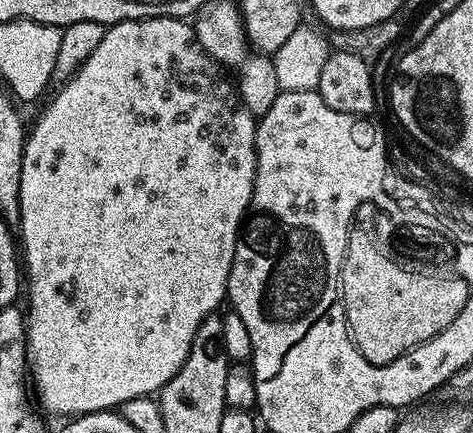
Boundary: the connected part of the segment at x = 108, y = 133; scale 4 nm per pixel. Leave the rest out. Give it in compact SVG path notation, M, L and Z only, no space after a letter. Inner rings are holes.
M136 18L126 22L114 22L108 27L99 40L99 48L87 56L82 66L76 67L73 79L50 100L45 106L45 111L37 118L37 123L32 124L28 131L28 138L23 148L23 170L19 185L19 212L21 220L19 223L19 250L23 255L23 286L29 290L29 306L25 315L25 360L27 363L27 374L31 379L31 386L37 389L37 398L41 406L49 414L69 414L65 416L80 416L82 414L100 414L119 408L127 400L136 398L147 398L156 395L172 378L177 375L179 368L187 360L191 352L191 344L195 340L195 332L214 313L213 310L220 302L224 303L227 298L227 280L231 276L231 264L235 260L235 248L237 239L243 229L243 223L251 210L253 200L253 185L257 175L257 123L258 119L246 108L241 95L232 77L225 74L221 63L217 62L205 51L203 44L199 44L196 29L188 21L180 18Z

